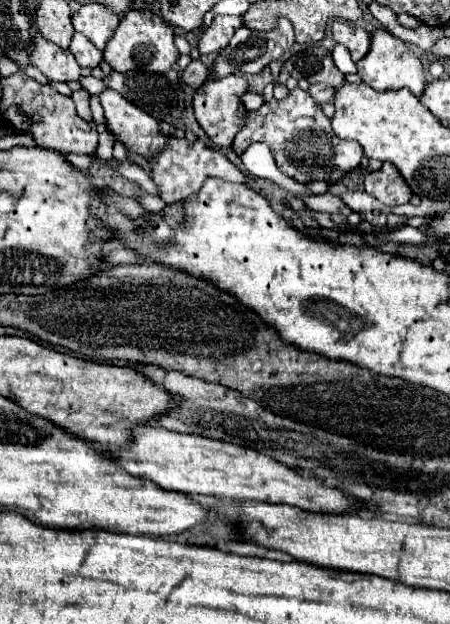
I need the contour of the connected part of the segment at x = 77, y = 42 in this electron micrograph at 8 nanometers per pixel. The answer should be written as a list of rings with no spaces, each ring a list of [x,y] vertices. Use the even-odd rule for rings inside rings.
[[[74,34],[72,38],[72,44],[70,44],[70,52],[74,54],[76,62],[82,66],[82,68],[96,68],[100,62],[102,62],[102,52],[90,42],[86,40],[84,36],[80,34]]]

